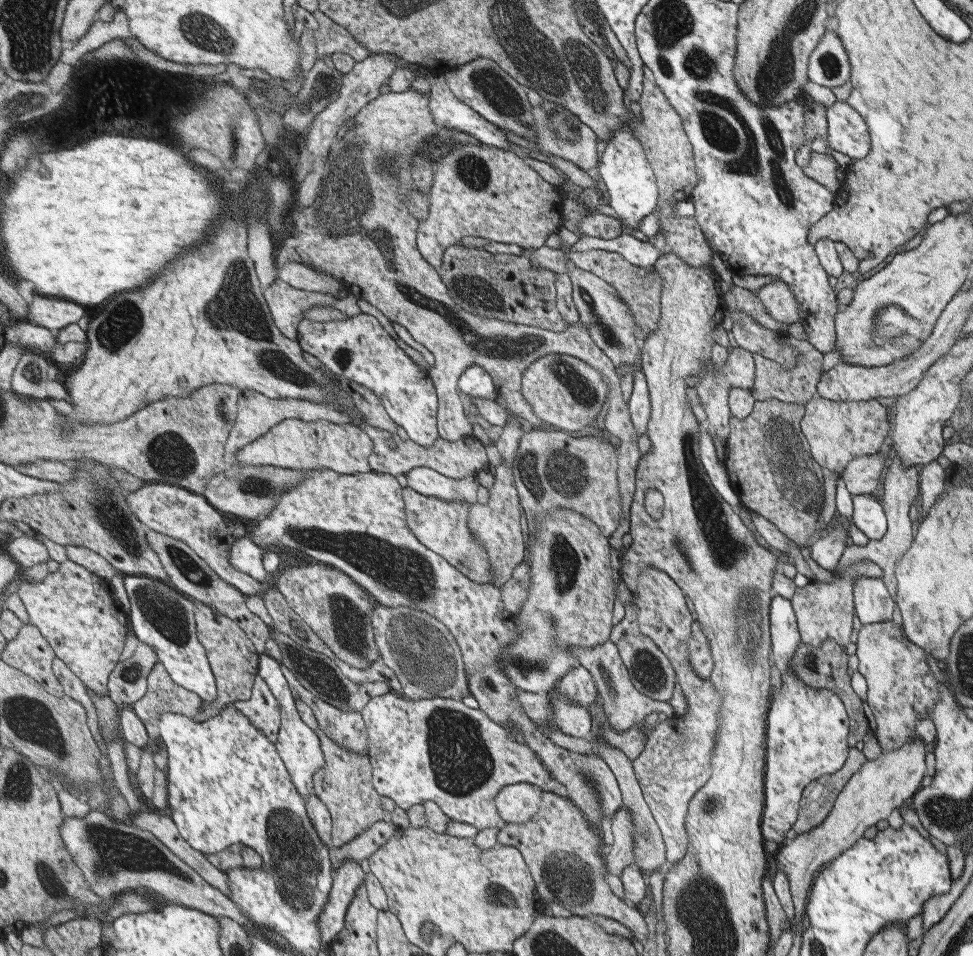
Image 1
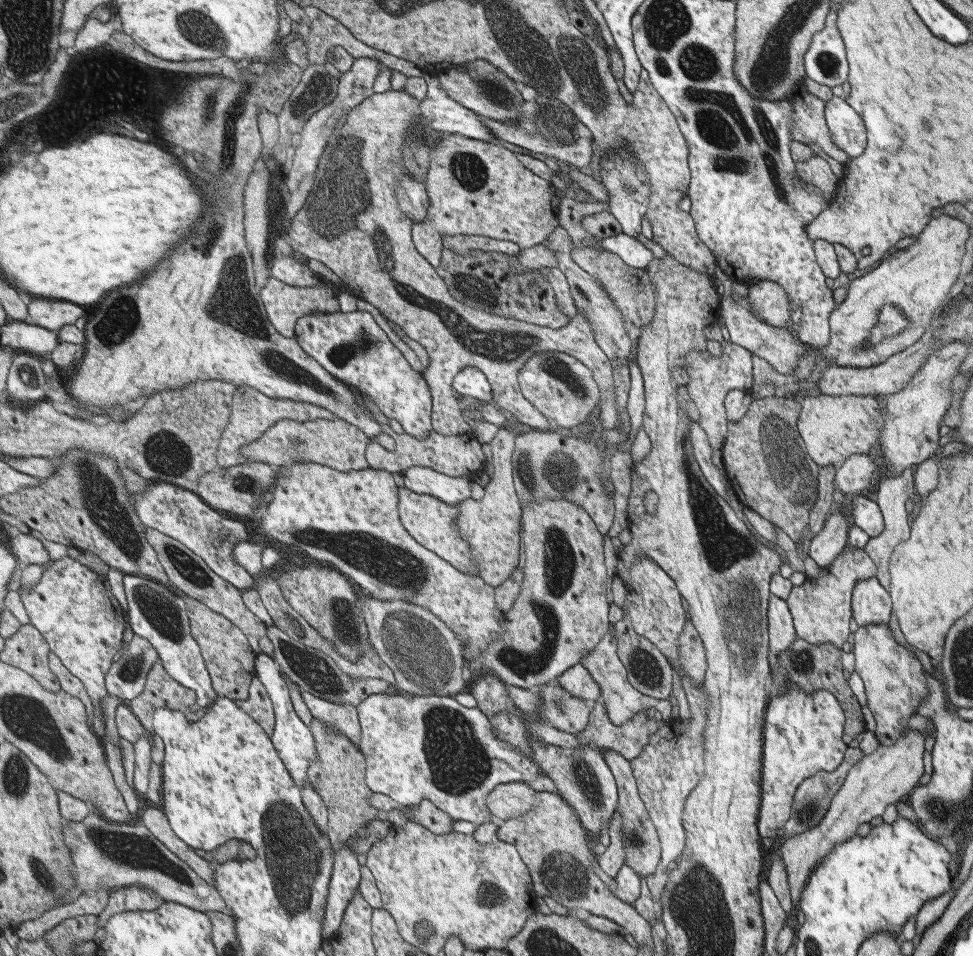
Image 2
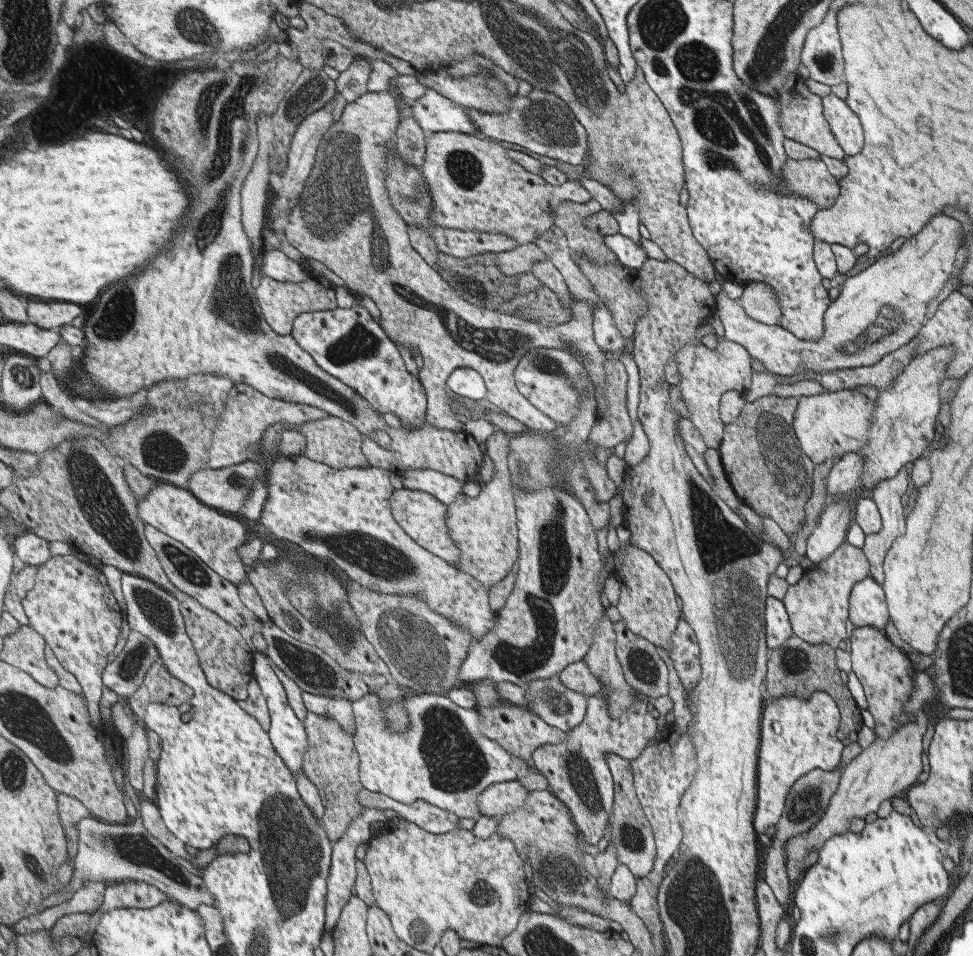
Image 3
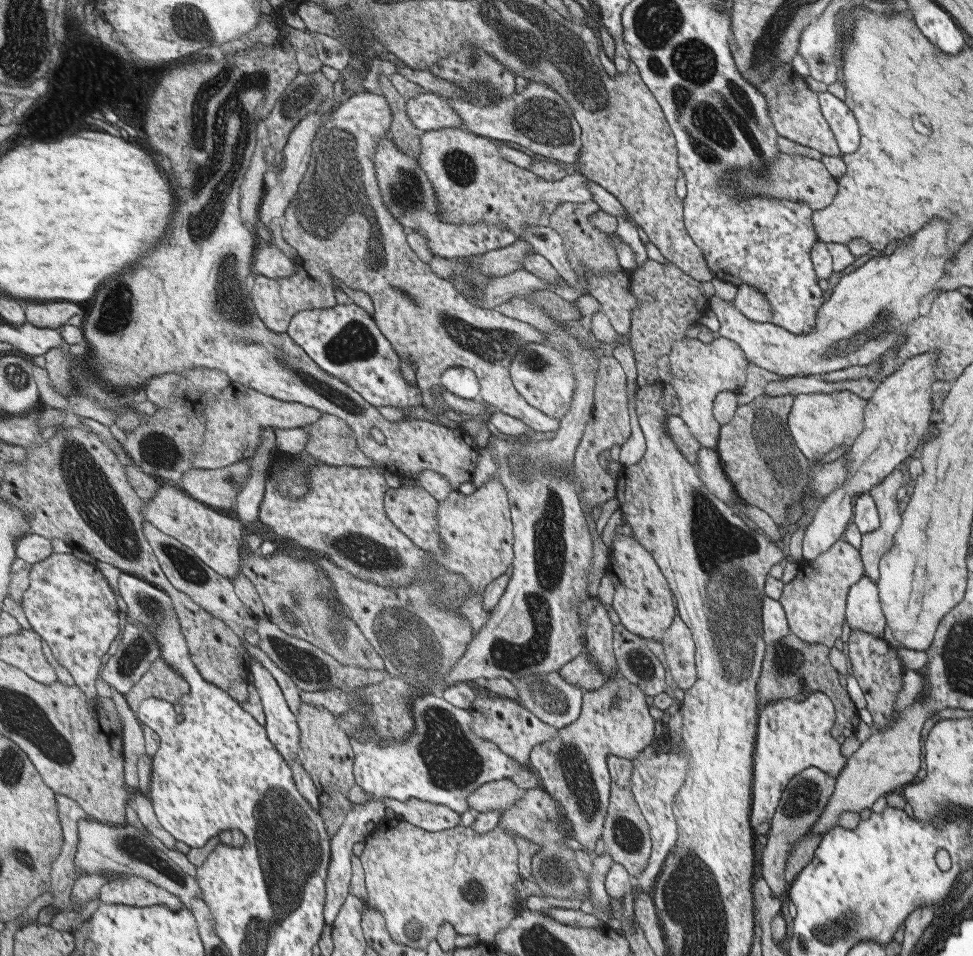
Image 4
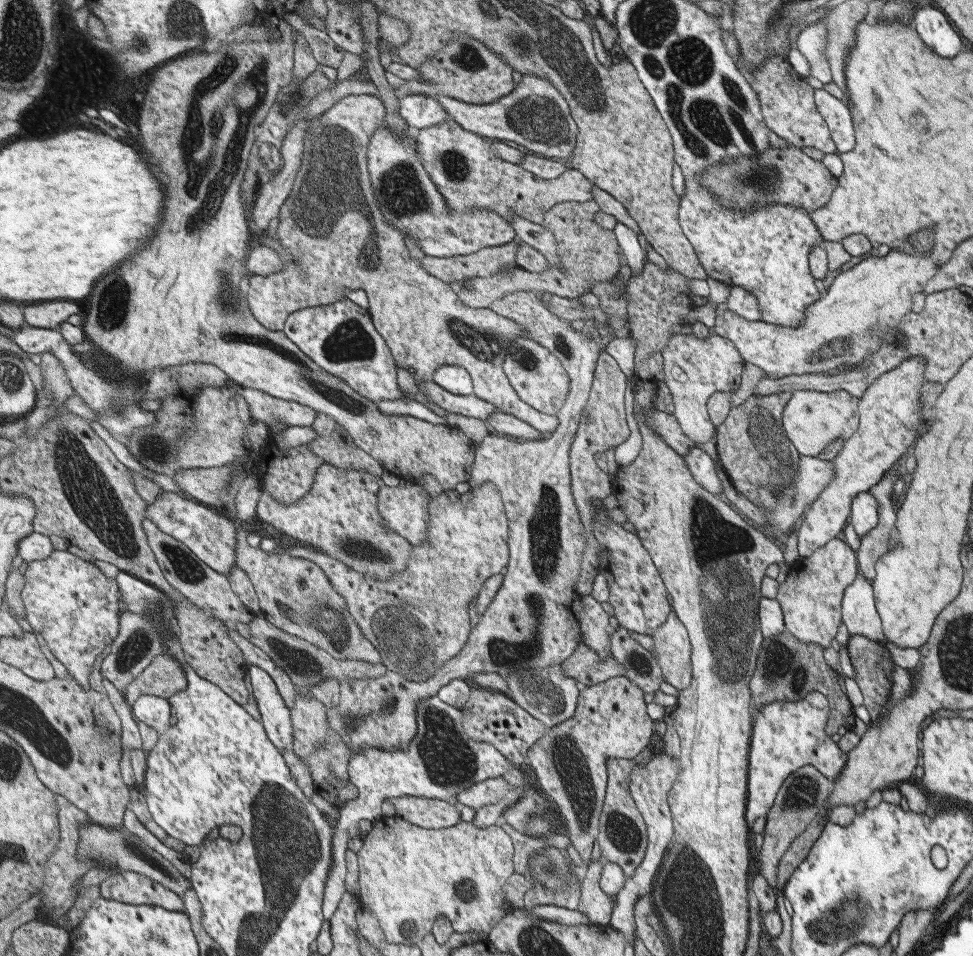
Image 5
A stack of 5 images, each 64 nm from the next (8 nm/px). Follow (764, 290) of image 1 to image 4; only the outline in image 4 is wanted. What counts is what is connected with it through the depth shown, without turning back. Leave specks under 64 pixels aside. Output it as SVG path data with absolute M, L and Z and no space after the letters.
M740 285L735 290L735 297L731 302L749 320L764 323L774 316L770 302L762 296L761 290L751 286Z

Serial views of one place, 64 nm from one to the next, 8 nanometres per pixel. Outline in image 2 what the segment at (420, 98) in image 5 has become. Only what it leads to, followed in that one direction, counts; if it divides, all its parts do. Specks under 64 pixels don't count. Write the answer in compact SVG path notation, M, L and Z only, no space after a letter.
M431 74L425 75L427 90L421 101L423 124L441 133L457 133L473 140L497 143L491 132L483 126L481 117L451 100Z

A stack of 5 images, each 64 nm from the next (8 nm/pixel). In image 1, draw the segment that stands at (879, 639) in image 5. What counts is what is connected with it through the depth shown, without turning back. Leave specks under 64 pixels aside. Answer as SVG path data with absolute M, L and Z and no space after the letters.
M859 576L853 582L853 606L858 625L889 621L893 600L883 581Z

